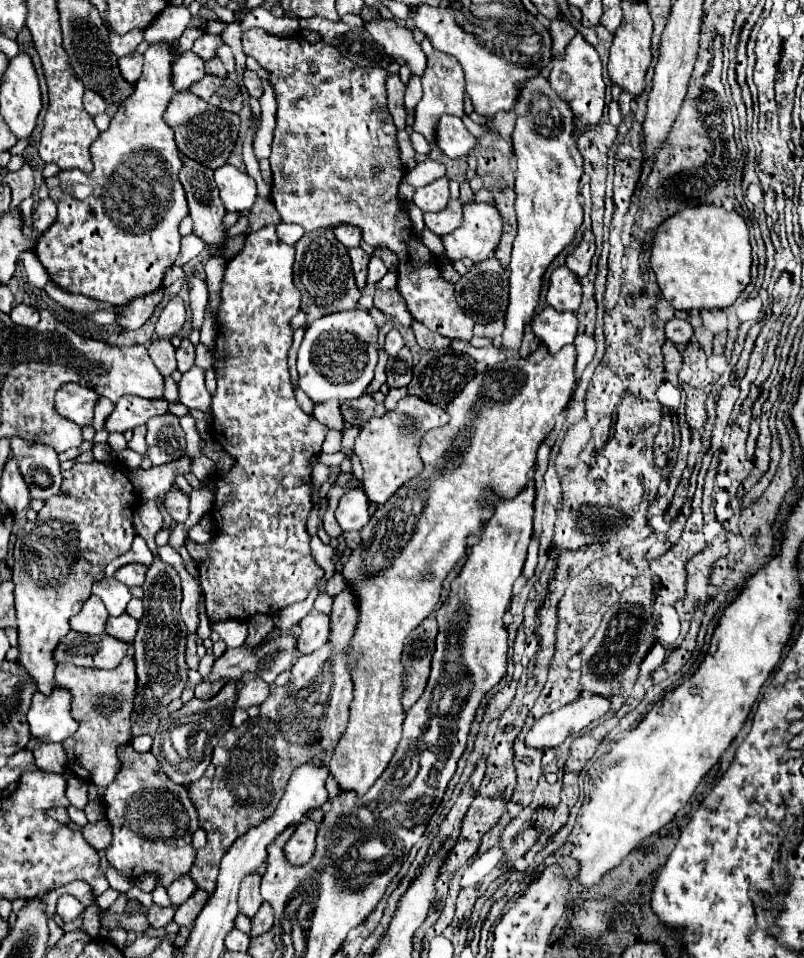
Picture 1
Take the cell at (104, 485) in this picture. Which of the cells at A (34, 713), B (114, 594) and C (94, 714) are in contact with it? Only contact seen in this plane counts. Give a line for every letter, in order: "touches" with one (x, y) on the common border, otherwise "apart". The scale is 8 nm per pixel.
A: touches (44, 694)
B: touches (94, 583)
C: touches (53, 675)

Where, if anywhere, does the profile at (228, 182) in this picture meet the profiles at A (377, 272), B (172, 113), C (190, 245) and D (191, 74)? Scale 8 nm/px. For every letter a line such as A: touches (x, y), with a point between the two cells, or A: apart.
A: apart
B: touches (219, 165)
C: apart
D: apart

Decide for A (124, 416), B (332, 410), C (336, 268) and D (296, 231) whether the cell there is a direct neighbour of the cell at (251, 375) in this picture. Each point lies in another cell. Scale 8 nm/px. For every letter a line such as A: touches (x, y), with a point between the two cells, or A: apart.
A: apart
B: touches (320, 422)
C: touches (293, 278)
D: touches (281, 239)

